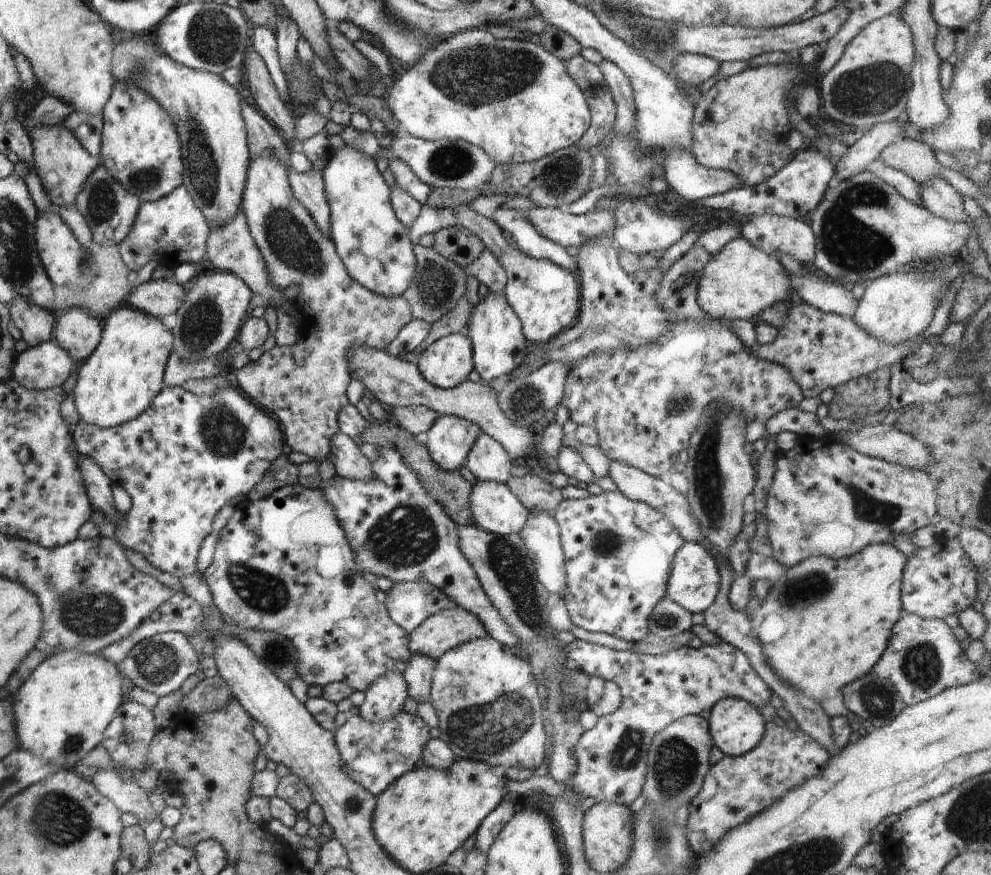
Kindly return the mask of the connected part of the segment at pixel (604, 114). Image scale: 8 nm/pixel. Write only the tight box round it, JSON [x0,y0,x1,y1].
[566,53,616,150]

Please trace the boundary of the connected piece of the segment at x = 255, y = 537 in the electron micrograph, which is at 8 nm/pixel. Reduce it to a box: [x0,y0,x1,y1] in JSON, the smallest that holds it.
[203,483,412,692]

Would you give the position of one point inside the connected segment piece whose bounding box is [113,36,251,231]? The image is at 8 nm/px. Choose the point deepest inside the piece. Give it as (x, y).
(206, 111)

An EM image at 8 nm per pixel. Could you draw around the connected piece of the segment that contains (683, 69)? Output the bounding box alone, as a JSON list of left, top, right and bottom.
[674,53,720,86]

